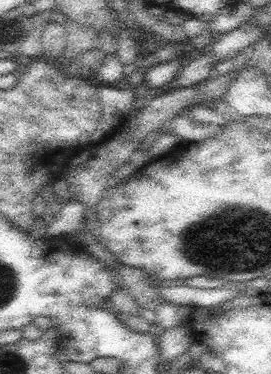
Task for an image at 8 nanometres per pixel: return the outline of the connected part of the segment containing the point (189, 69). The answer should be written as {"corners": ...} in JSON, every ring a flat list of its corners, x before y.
{"corners":[[206,52,189,64,182,65,175,78,168,83,167,87,156,93,160,94,160,92,172,91,177,88,195,86,214,75,215,65,217,65,217,61,211,57,211,53]]}

